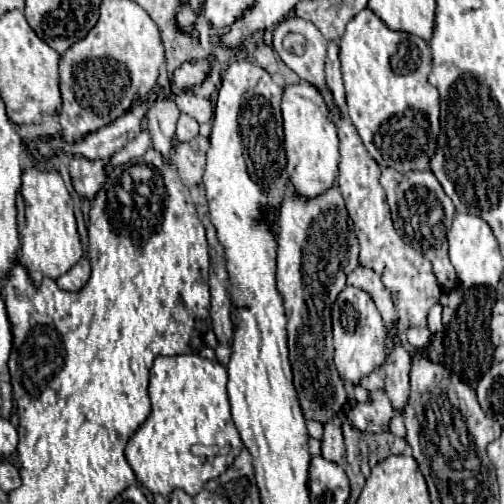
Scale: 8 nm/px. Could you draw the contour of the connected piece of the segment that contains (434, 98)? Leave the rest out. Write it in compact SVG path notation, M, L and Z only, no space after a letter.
M364 9L358 15L354 15L346 25L346 33L340 39L340 63L346 87L348 115L354 127L358 129L358 135L364 141L370 157L380 167L392 167L400 173L428 169L440 133L440 95L438 89L428 83L428 73L432 67L428 43L422 37L388 29L372 9Z

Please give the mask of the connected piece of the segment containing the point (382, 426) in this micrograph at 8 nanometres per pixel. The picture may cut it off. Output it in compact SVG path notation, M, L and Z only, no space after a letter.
M378 389L378 391L370 391L370 399L366 403L356 403L346 413L346 421L356 431L384 433L384 431L388 431L390 419L394 415L400 415L400 411L396 411L392 407L390 399L386 397L386 393L382 389Z

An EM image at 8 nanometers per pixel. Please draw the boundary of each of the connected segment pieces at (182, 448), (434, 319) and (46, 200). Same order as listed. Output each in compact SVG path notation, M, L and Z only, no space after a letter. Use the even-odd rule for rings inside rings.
M174 355L174 357L156 357L154 365L150 369L150 401L152 401L152 411L148 419L138 427L138 431L128 439L126 445L126 461L130 463L134 475L138 481L152 493L168 497L174 489L182 489L192 497L192 475L202 475L196 477L202 483L214 479L216 475L222 475L238 457L242 451L242 439L238 435L238 429L232 421L230 415L230 403L228 403L228 393L226 393L226 383L228 383L228 371L224 365L218 361L208 361L198 355ZM230 443L232 449L228 455L222 457L194 457L190 453L192 445L226 445Z
M434 305L428 313L428 327L432 333L438 333L442 329L442 321L440 321L440 313L442 313L442 305Z
M30 167L22 173L22 195L26 201L26 227L22 231L20 263L28 269L34 285L44 277L58 279L82 257L82 243L76 231L72 197L58 171L40 171Z

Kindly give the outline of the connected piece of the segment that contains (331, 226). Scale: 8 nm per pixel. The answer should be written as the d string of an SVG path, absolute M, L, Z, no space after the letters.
M332 185L328 191L306 199L302 195L292 193L284 199L280 207L280 223L278 223L278 289L284 297L286 317L288 317L288 349L290 363L294 371L294 385L298 391L300 407L306 419L316 419L320 423L332 421L338 417L342 405L346 403L344 381L340 379L334 367L334 343L332 343L332 305L340 291L346 287L346 277L360 265L358 263L358 237L354 231L354 223L348 223L348 211L344 197L338 185Z

